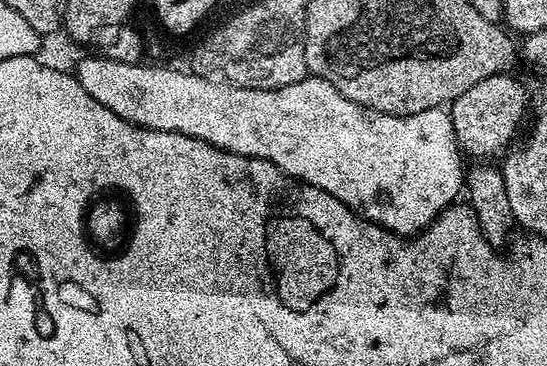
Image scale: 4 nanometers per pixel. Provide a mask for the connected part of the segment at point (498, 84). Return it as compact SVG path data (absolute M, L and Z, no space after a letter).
M504 72L488 76L451 102L449 113L453 129L456 132L458 147L464 153L500 157L510 147L509 142L525 110L527 90L521 81L509 75Z

